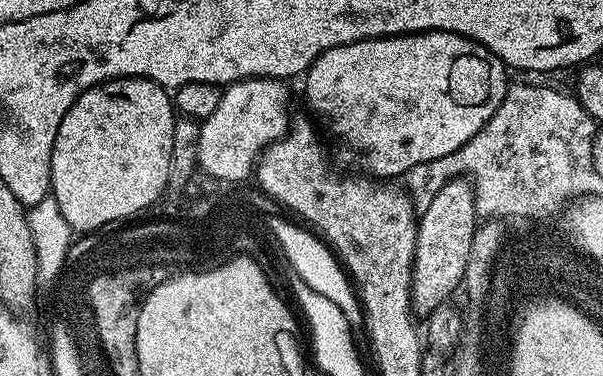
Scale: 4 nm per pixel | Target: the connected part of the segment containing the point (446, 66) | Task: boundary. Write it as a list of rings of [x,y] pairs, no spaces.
[[[426,30],[423,34],[397,34],[391,38],[365,38],[352,44],[328,48],[328,52],[324,52],[310,65],[310,69],[304,75],[304,81],[306,81],[307,104],[322,117],[323,124],[346,145],[347,152],[358,157],[359,164],[363,166],[361,169],[367,175],[378,180],[398,180],[409,170],[416,168],[416,164],[428,160],[438,160],[440,156],[448,156],[453,150],[460,149],[465,142],[472,140],[472,136],[476,136],[476,132],[480,132],[480,128],[484,128],[486,121],[500,108],[508,85],[506,74],[508,75],[508,67],[479,42],[473,42],[471,38],[465,38],[452,32]]]

